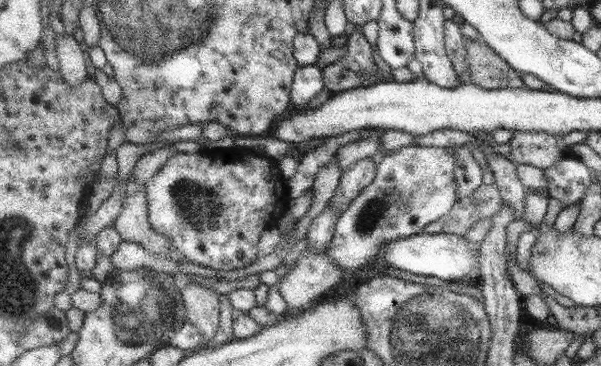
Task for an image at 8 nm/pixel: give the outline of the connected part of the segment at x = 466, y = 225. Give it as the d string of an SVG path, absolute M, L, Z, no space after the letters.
M496 182L489 185L483 183L483 185L477 189L477 193L473 193L471 197L461 198L457 202L457 205L455 205L455 209L451 214L441 219L441 221L432 223L430 226L427 226L425 233L432 234L443 232L449 234L451 231L453 231L457 235L467 237L471 231L471 228L475 224L489 222L499 213L499 211L501 211L501 208L504 205L504 197L498 184Z

